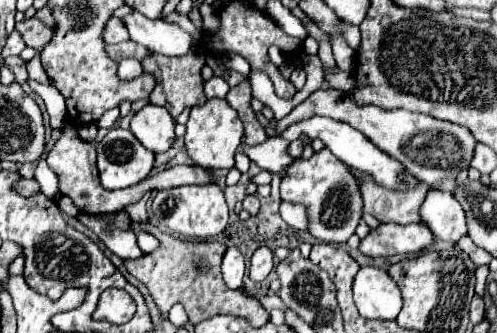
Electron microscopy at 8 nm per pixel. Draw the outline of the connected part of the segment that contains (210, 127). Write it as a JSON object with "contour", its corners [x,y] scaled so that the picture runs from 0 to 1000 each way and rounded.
{"contour":[[[425,294],[408,318],[384,324],[384,348],[376,360],[372,438],[384,480],[404,505],[469,505],[473,498],[473,450],[485,432],[489,372],[481,366],[477,336],[445,294]]]}

